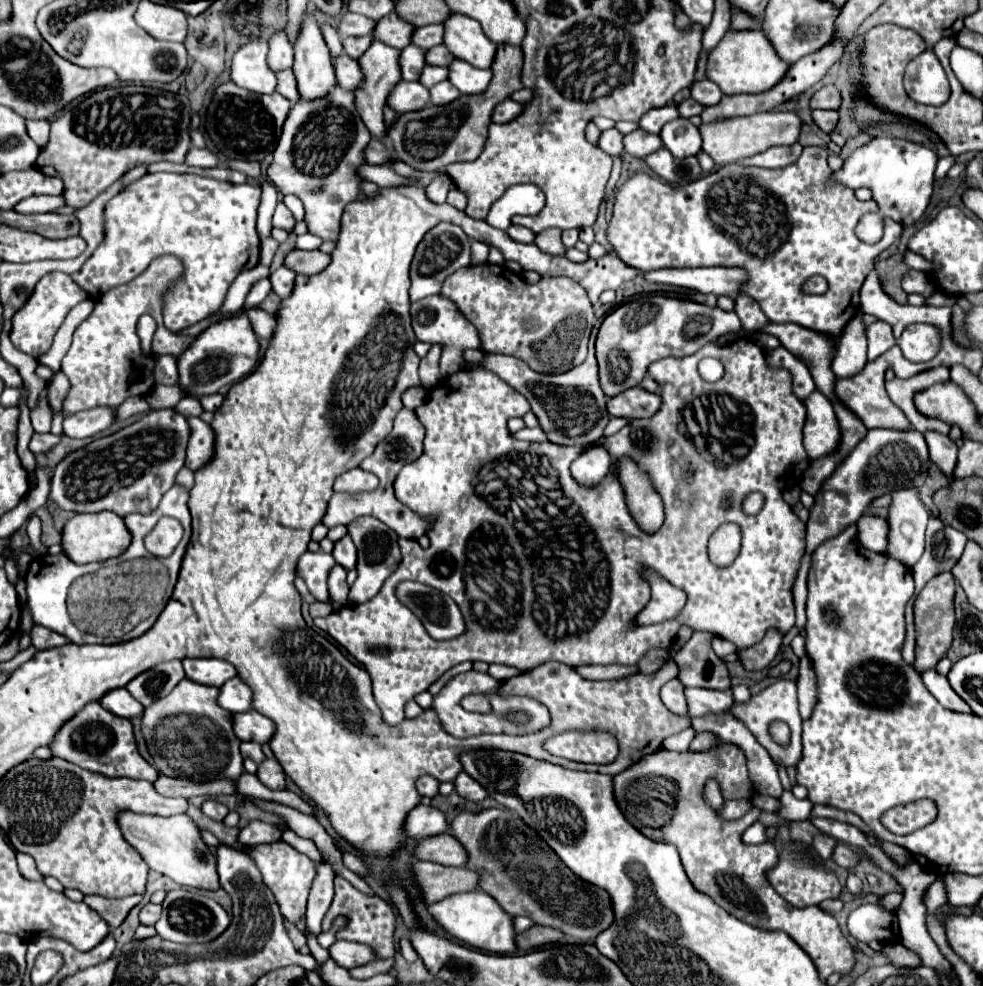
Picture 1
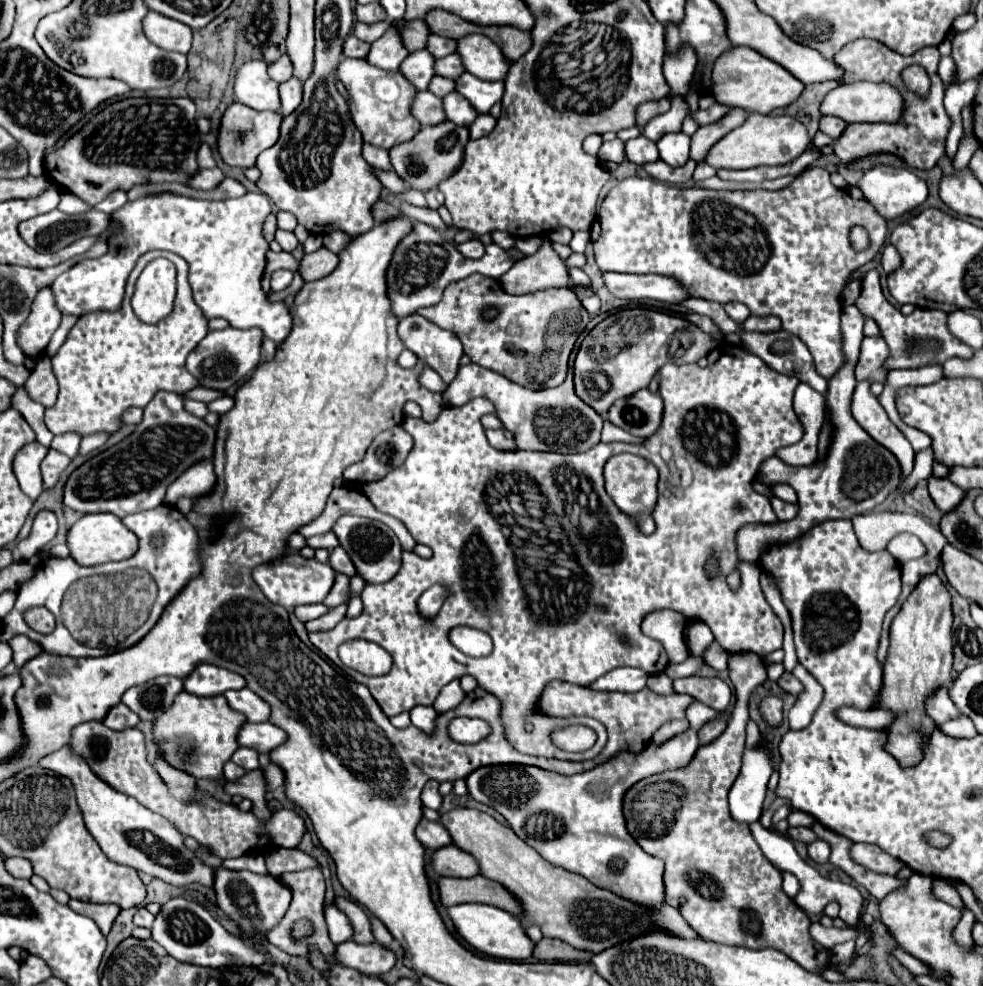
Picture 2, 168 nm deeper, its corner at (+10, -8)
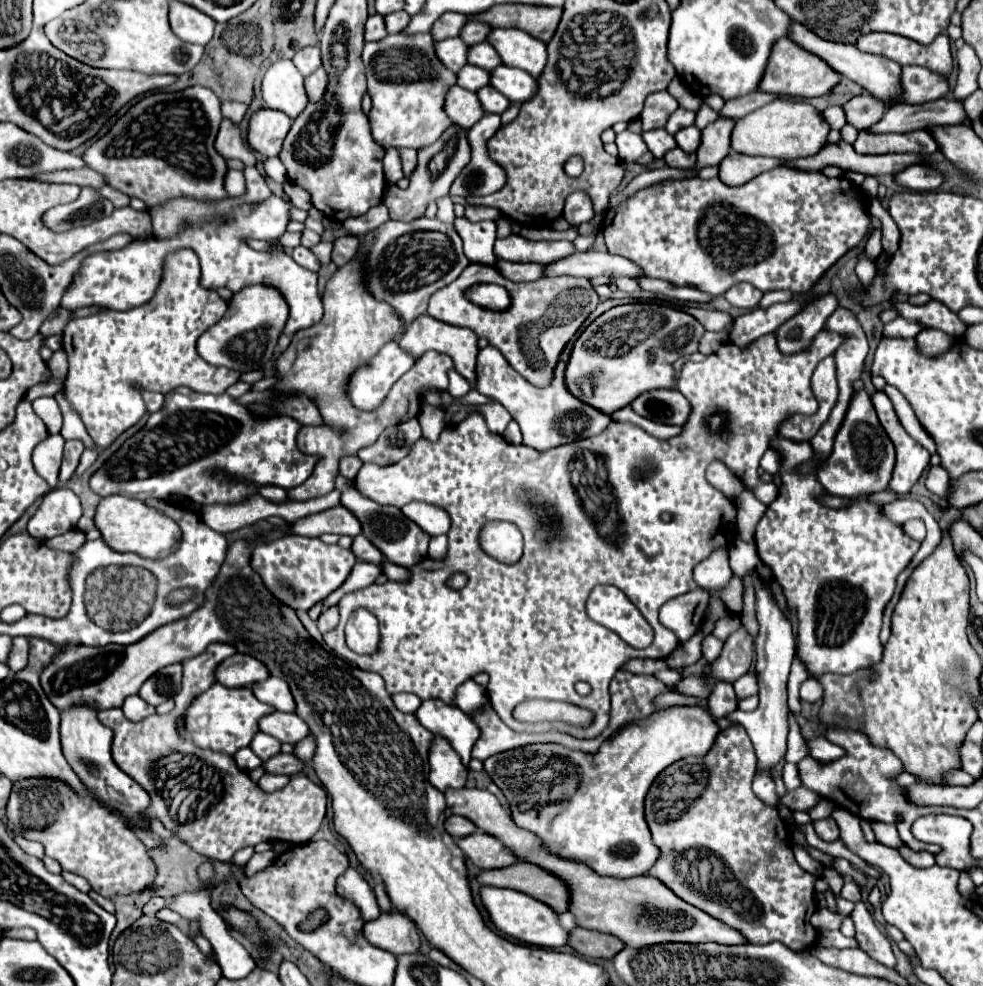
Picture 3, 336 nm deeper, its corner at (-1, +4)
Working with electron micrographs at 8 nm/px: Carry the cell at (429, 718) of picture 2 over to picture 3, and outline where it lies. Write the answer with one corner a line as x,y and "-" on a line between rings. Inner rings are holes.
425,700
415,716
429,732
449,740
463,766
469,764
471,748
479,738
479,728
467,714
463,714
455,704
447,704
443,700

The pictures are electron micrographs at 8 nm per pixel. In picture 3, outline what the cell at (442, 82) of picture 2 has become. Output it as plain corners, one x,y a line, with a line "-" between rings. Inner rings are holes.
465,64
459,72
457,72
457,84
461,88
467,88
467,90
477,90
477,88
483,88
489,84
489,72
477,68
477,66
471,66
471,64

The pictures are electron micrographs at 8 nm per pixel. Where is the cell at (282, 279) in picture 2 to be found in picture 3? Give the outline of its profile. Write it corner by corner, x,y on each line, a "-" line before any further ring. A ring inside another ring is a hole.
297,246
297,248
293,248
291,250
291,256
293,256
293,260
301,266
301,268
305,268
305,270
311,270
311,272
317,272
319,270
319,262
317,262
317,258
311,254
311,250
307,250
305,246

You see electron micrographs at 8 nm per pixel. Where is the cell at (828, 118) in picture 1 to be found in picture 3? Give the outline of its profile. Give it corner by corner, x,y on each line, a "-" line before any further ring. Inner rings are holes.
863,92
851,98
849,102
845,102
843,112
845,112
847,124
855,126
857,130
863,130
863,128
871,128
873,124
877,124
877,120
881,120
881,116
885,114
885,106
875,96

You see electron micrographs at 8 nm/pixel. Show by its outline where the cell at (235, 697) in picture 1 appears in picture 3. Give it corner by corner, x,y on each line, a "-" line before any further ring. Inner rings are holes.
269,676
267,680
255,682
251,686
251,690
253,690
257,700
273,706
275,710
281,710
281,712
293,712
295,710
295,702
293,702
293,696
289,692
289,686
281,678

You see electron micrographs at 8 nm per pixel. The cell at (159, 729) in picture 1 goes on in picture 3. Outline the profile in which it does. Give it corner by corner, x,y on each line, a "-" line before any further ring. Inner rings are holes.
213,684
209,690
195,696
195,700
189,704
185,712
185,730
197,748
233,756
239,748
249,746
251,738
259,730
259,718
269,712
273,712
273,706
259,702
253,696
251,688
227,688
221,684

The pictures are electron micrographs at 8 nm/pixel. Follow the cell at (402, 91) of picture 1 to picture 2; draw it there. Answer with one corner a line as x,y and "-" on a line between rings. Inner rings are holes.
418,92
412,114
420,120
422,126
434,126
446,122
446,112
442,112
442,98
434,96
432,92

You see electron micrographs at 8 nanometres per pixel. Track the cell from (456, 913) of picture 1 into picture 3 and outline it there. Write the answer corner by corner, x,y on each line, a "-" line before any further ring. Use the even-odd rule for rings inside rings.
483,886
479,890
479,896
481,896
483,908
489,914
489,920
507,938
523,942
523,944
529,944
529,946
547,948
547,950
555,950
555,948
565,946
567,930
563,930
559,926
557,914
549,906
541,904
539,900
533,900
531,896
527,896
523,892
505,890
505,888
493,888
493,886

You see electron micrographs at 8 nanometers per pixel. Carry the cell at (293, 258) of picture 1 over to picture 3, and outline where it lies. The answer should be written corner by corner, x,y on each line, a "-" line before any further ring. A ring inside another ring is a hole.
339,236
333,240
333,252
331,252
331,262
335,266
347,264
359,248
359,238
355,236

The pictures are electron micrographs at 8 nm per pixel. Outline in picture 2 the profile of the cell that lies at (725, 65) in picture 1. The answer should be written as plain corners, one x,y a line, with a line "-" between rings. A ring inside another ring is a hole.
734,46
714,64
714,98
726,106
738,106
748,112
770,114
776,108
786,108
800,98
804,88
806,86
786,72
786,68
746,46

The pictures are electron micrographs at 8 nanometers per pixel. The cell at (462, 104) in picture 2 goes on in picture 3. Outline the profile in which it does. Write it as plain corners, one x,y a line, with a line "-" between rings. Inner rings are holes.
483,86
477,90
477,98
483,106
485,112
495,112
495,114
501,114
503,110
507,110
507,106
511,104
503,94
499,94
493,86

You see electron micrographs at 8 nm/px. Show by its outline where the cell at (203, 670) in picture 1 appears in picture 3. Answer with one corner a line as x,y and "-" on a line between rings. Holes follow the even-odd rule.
233,654
215,668
215,680
229,688
251,686
265,678
269,678
267,668
253,656
245,656
245,654

